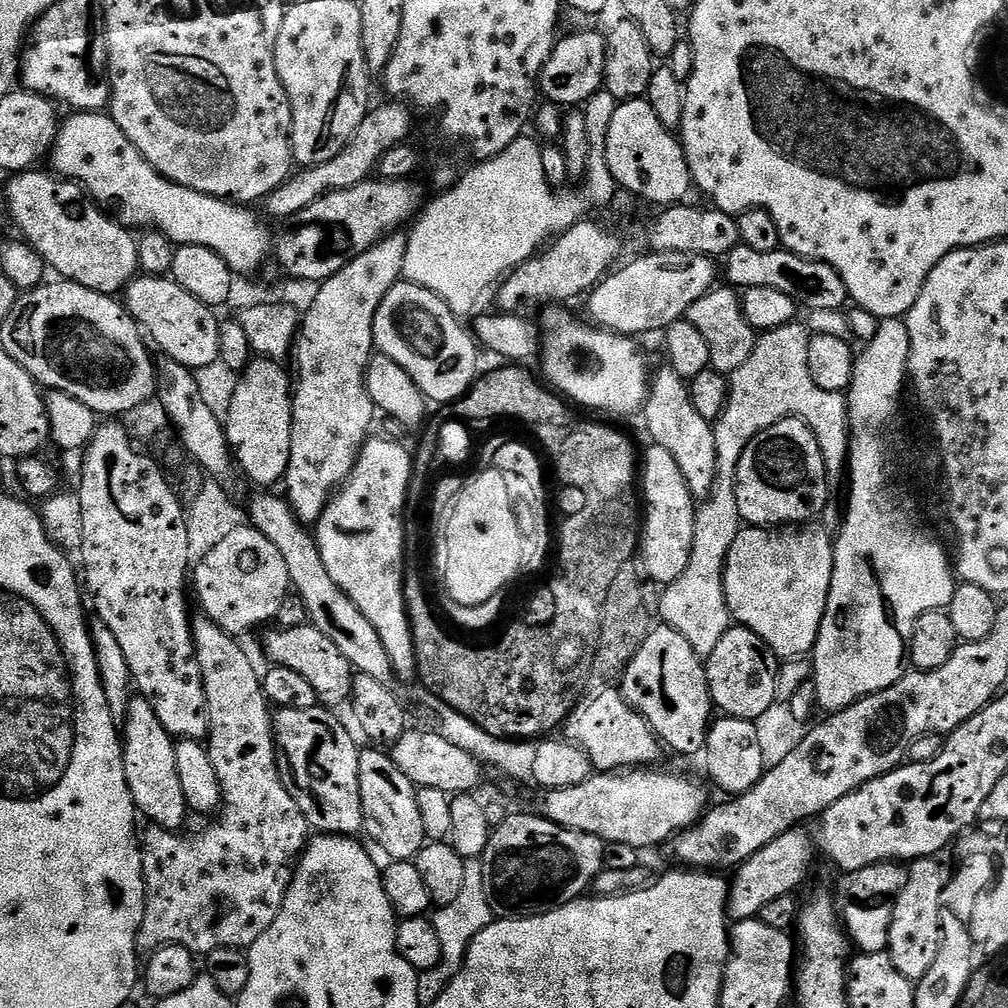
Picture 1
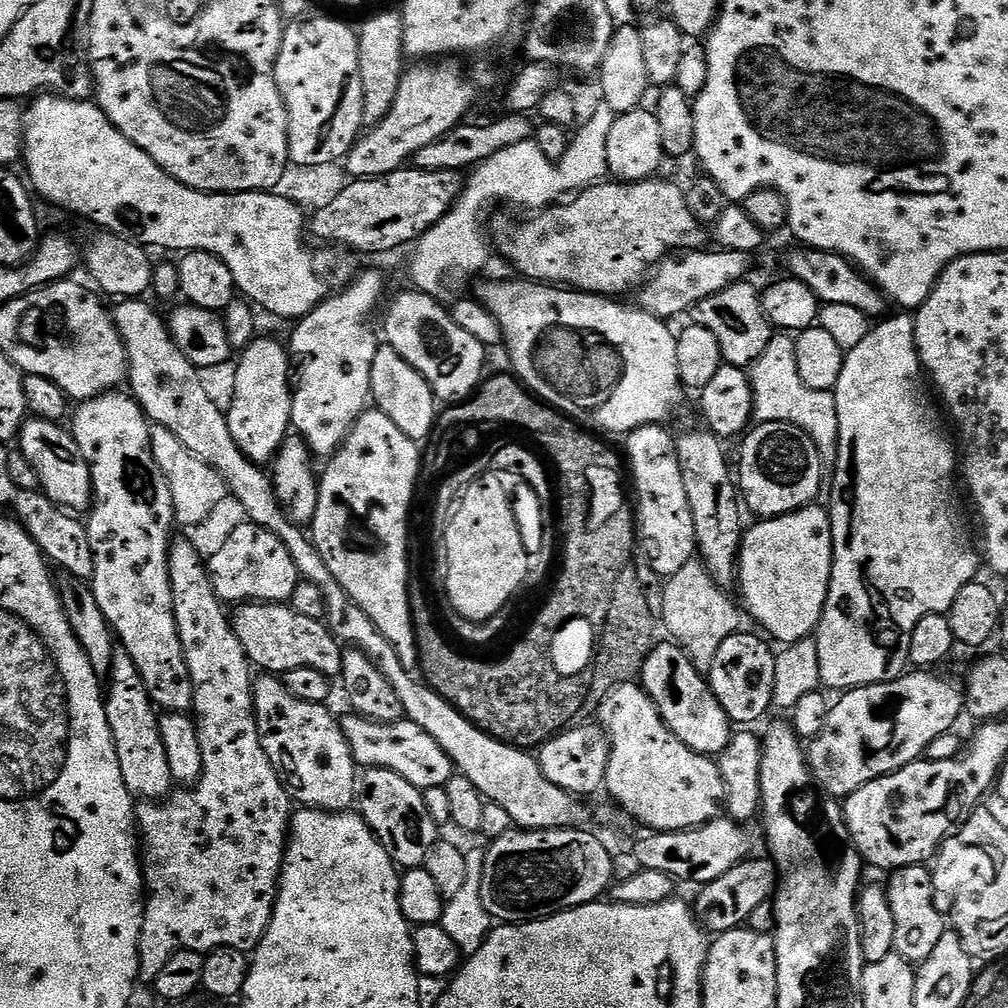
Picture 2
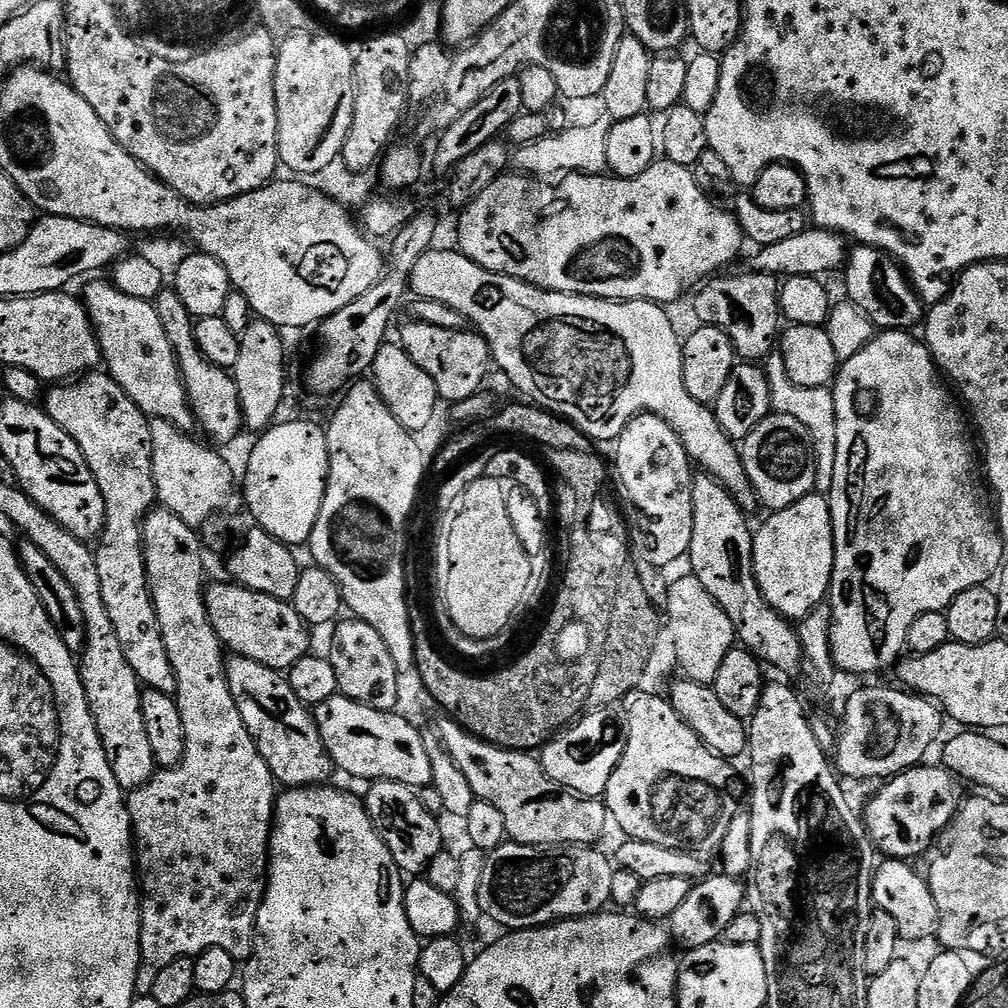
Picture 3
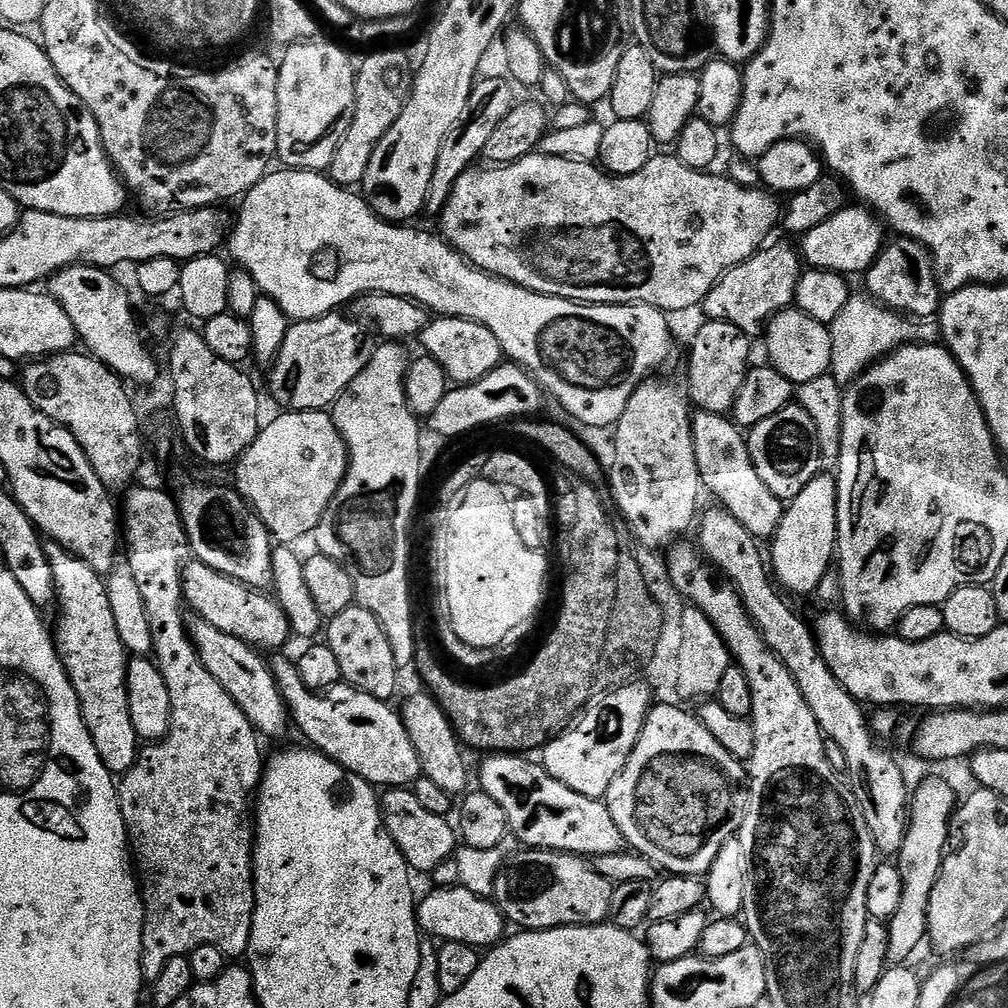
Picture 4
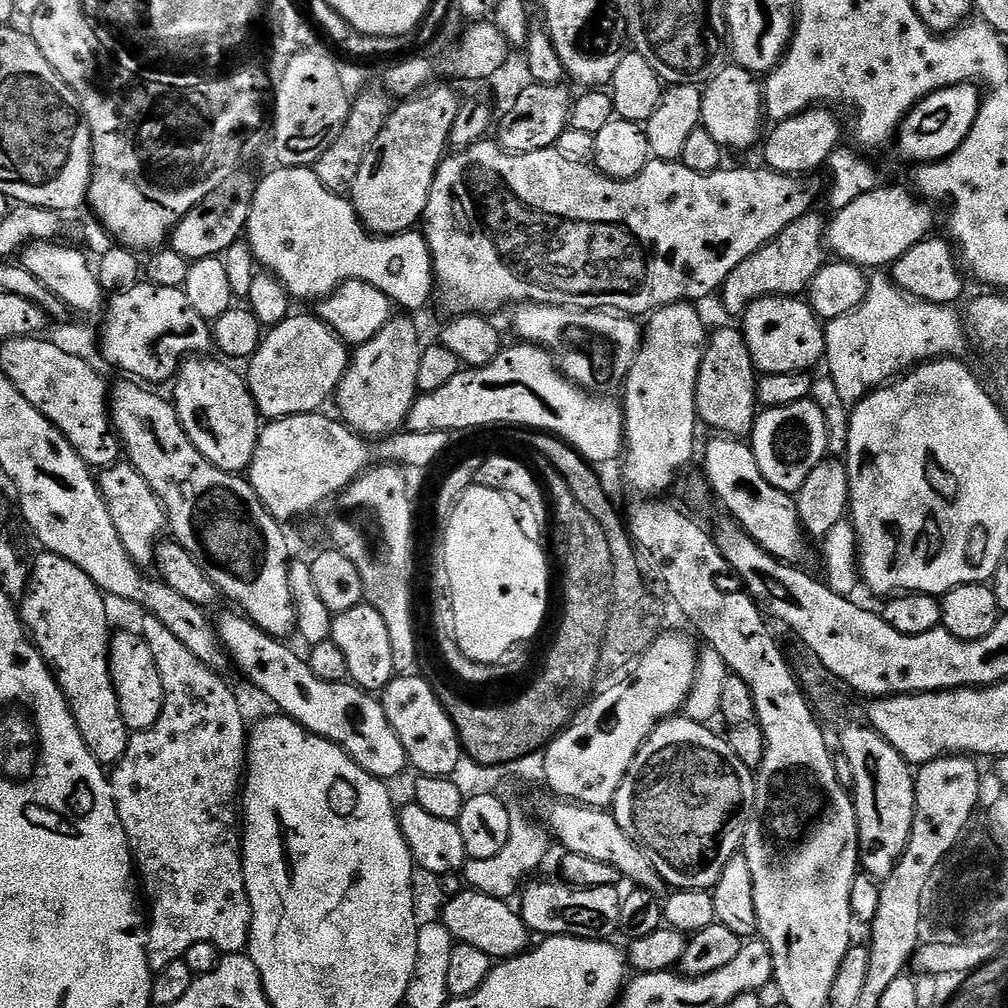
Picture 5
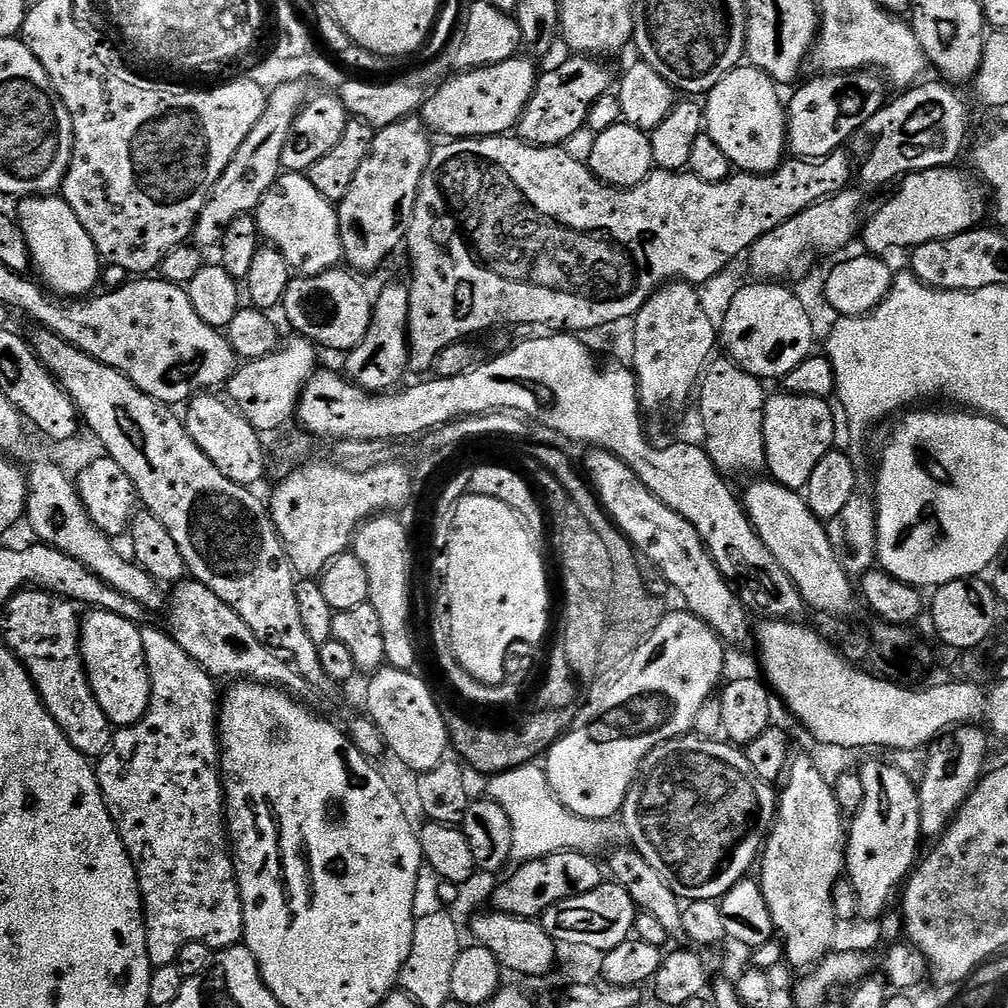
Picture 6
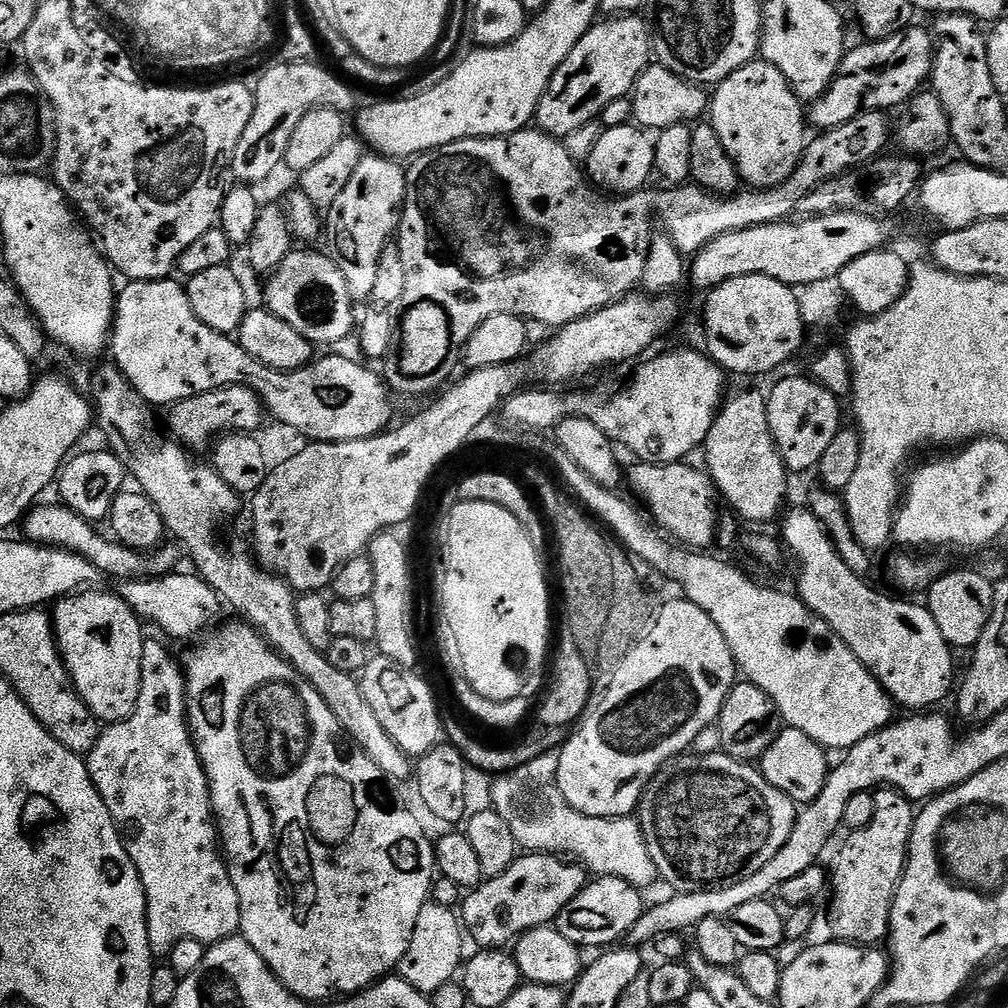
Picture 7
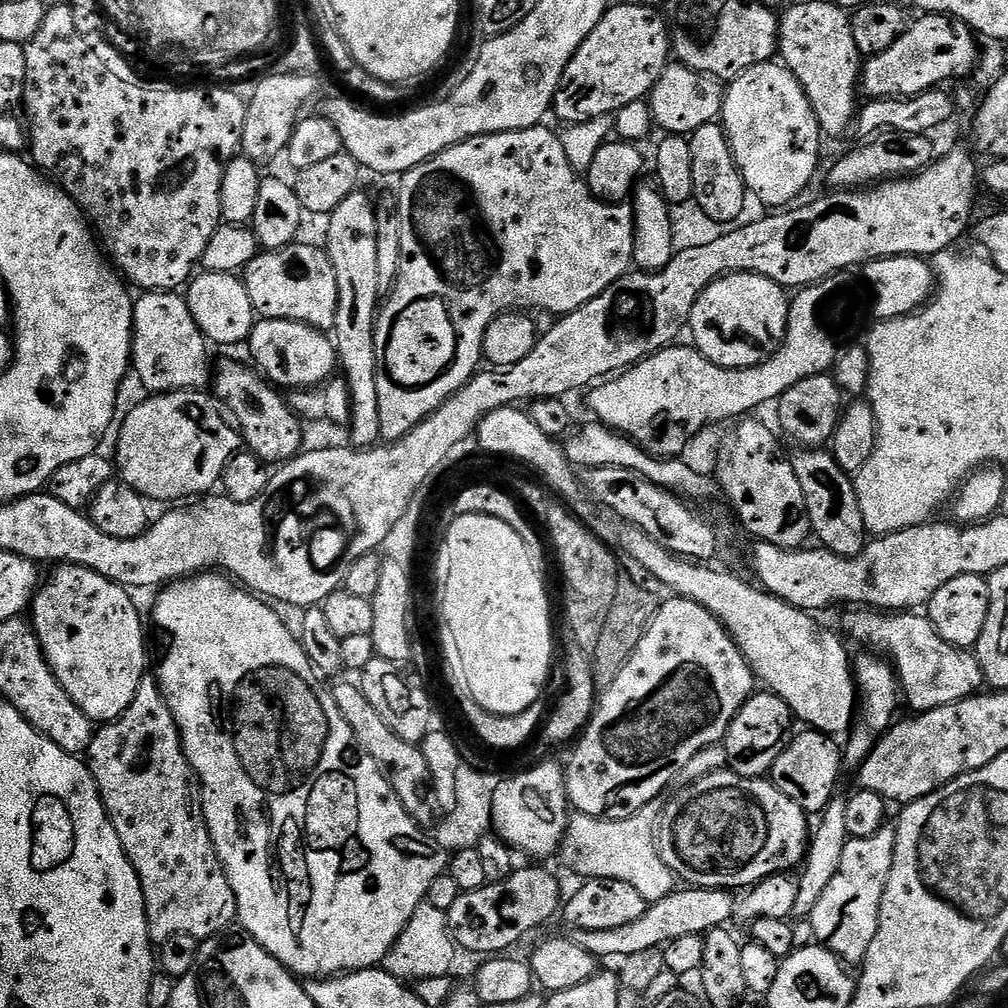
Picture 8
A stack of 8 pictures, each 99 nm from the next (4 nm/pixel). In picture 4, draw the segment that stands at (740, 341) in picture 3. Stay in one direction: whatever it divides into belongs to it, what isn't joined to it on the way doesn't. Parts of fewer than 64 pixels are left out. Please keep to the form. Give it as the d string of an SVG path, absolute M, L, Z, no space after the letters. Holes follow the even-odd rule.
M772 244L760 249L745 262L734 266L710 290L702 305L703 315L710 320L725 320L750 338L765 331L773 316L793 307L796 287L802 275L802 257L795 247Z

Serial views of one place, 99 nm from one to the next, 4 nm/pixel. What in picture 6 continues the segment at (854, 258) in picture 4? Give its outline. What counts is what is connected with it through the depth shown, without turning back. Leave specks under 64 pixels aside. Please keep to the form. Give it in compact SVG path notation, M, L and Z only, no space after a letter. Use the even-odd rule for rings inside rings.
M949 166L909 172L899 181L896 193L862 224L862 240L869 253L885 254L895 248L911 250L926 242L954 238L971 228L985 223L984 215L990 212L990 196L985 185L975 175L959 172L959 167Z

